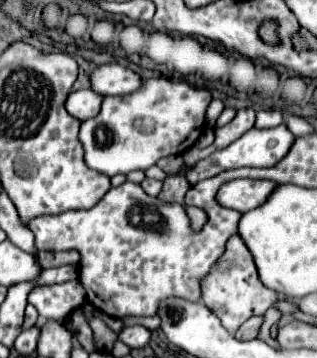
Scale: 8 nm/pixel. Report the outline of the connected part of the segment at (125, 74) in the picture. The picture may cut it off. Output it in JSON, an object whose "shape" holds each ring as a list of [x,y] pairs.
{"shape":[[[106,63],[92,71],[90,89],[102,97],[106,95],[128,95],[140,87],[142,79],[128,67],[118,63]]]}

